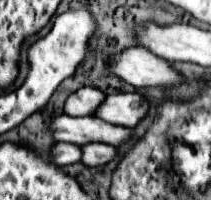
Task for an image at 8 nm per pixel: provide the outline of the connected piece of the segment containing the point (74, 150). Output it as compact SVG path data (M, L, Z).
M57 142L55 148L49 150L49 154L51 154L51 160L53 160L55 166L67 166L67 164L73 164L73 162L79 160L81 150L79 150L79 146L75 146L75 144Z

